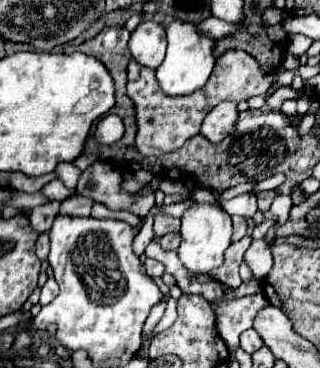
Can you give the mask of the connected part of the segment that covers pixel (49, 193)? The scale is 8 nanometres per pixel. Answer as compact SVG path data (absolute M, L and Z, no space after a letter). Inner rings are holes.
M58 178L52 180L52 182L48 182L46 186L42 186L40 192L42 192L48 200L66 200L68 196L72 196L72 190L68 190Z

